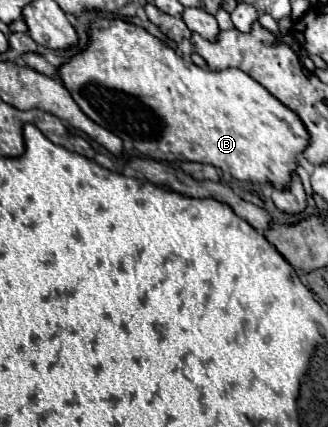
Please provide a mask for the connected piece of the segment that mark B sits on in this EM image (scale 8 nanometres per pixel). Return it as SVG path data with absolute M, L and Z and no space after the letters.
M95 18L87 36L89 42L85 50L65 60L57 68L57 76L71 92L77 106L95 124L117 134L121 140L131 142L137 152L155 160L213 164L237 180L257 184L269 182L277 188L283 188L289 182L289 172L295 170L297 158L309 142L307 130L293 110L273 98L251 76L237 68L221 72L199 68L191 58L177 56L163 40L125 18Z

